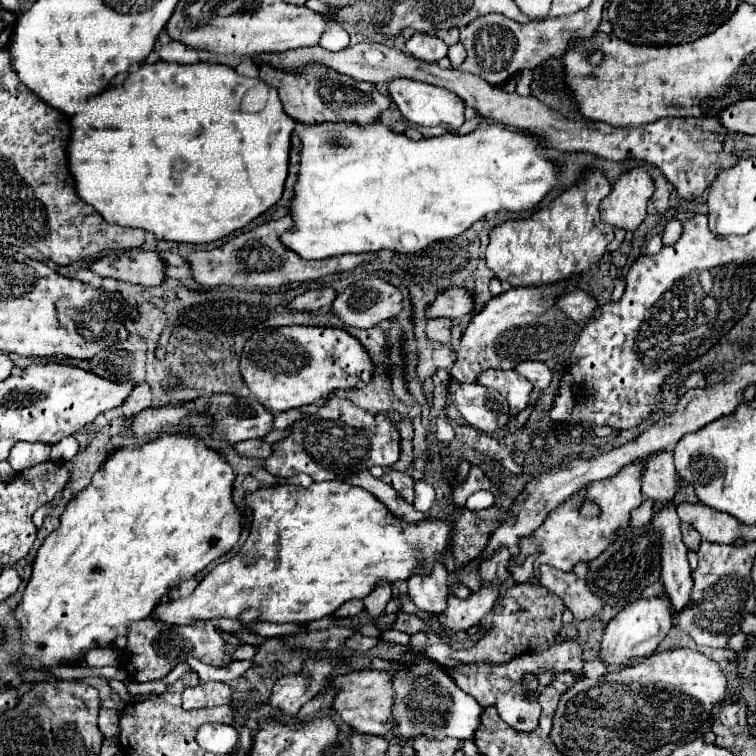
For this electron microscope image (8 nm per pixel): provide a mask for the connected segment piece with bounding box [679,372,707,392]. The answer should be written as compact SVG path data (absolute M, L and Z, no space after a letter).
M699 372L699 374L691 374L687 380L683 380L683 384L679 384L681 386L681 392L687 392L687 390L691 390L691 388L703 388L703 386L707 386L705 384L705 376Z

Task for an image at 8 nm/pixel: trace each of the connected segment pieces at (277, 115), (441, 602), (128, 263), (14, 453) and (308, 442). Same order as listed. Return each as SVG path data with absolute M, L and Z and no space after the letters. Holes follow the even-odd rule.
M157 62L157 64L143 64L137 72L129 74L127 80L111 90L105 90L103 94L89 98L85 102L83 112L75 114L71 118L71 142L67 146L67 152L71 156L69 168L75 176L77 194L91 204L109 224L127 226L127 228L141 228L147 232L153 232L159 240L171 240L171 242L185 242L185 244L209 244L219 238L229 236L235 230L241 230L251 220L261 216L265 210L269 210L273 204L277 204L283 196L283 184L287 178L287 166L289 166L289 148L291 148L291 134L295 130L295 120L289 118L283 110L283 104L279 100L279 94L273 86L267 86L259 78L247 78L233 68L223 64L169 64L169 62Z
M433 562L431 572L415 574L409 578L409 596L411 600L431 614L439 614L445 610L445 598L449 594L447 588L447 570L443 562Z
M121 252L91 264L91 270L99 276L141 286L159 286L165 280L165 268L159 252Z
M17 442L9 454L9 464L23 472L25 468L31 468L35 464L49 460L49 446L47 444L31 444L31 442Z
M331 398L315 414L311 414L311 422L293 422L289 426L289 436L275 442L271 456L265 458L265 470L279 478L291 478L303 472L309 474L313 482L347 480L353 474L359 474L371 466L383 466L383 468L393 466L399 460L399 452L401 452L399 442L401 442L399 430L393 426L393 422L387 416L371 414L343 398ZM315 418L331 418L331 422L315 422Z

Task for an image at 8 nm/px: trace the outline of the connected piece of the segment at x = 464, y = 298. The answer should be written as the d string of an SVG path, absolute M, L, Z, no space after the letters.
M465 288L441 290L427 308L427 318L459 318L469 314L473 308L473 298Z

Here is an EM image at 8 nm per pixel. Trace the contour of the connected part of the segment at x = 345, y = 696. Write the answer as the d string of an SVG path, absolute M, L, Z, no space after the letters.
M361 670L361 672L349 672L345 676L337 676L325 692L337 690L333 696L333 710L343 718L345 724L349 724L355 732L361 734L375 734L383 736L391 732L393 720L391 720L391 706L393 706L393 688L391 688L391 676L387 672L377 670Z

